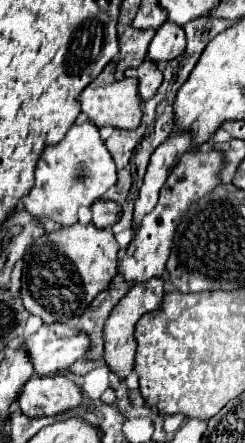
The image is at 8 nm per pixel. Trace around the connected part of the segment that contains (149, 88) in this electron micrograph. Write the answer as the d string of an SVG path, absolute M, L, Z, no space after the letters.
M145 60L139 68L129 68L125 70L125 76L133 76L139 80L139 96L141 100L149 100L157 88L161 86L161 70L157 68L155 62Z

